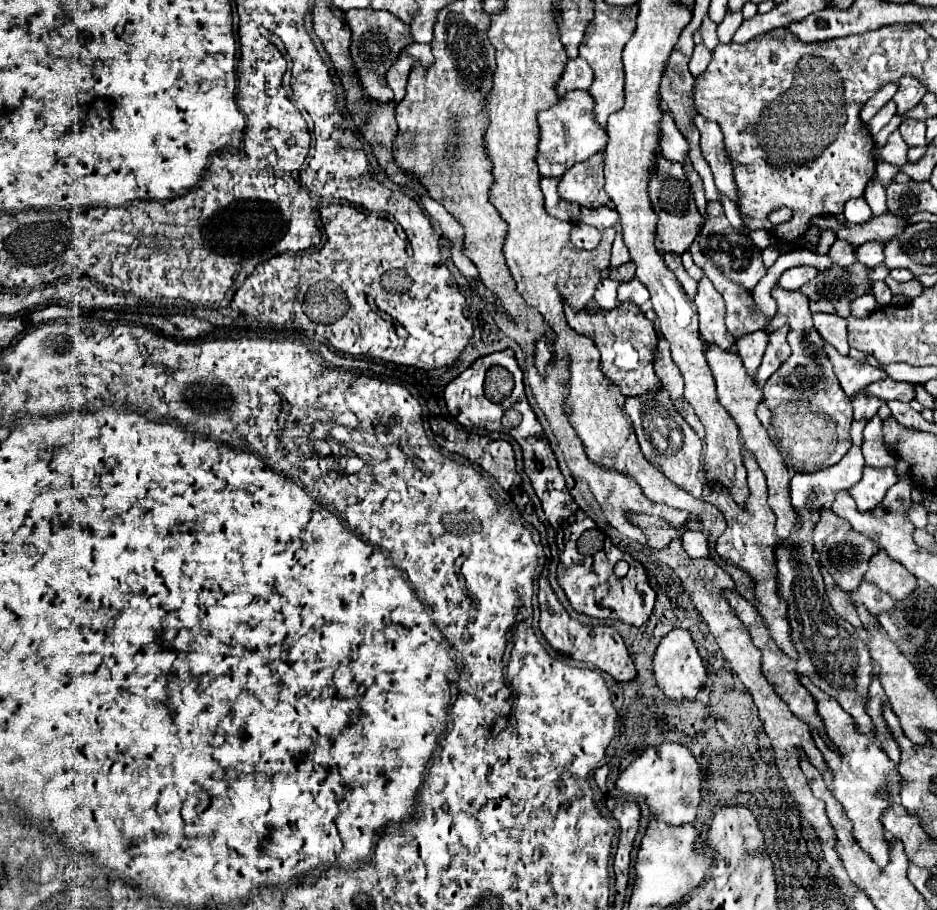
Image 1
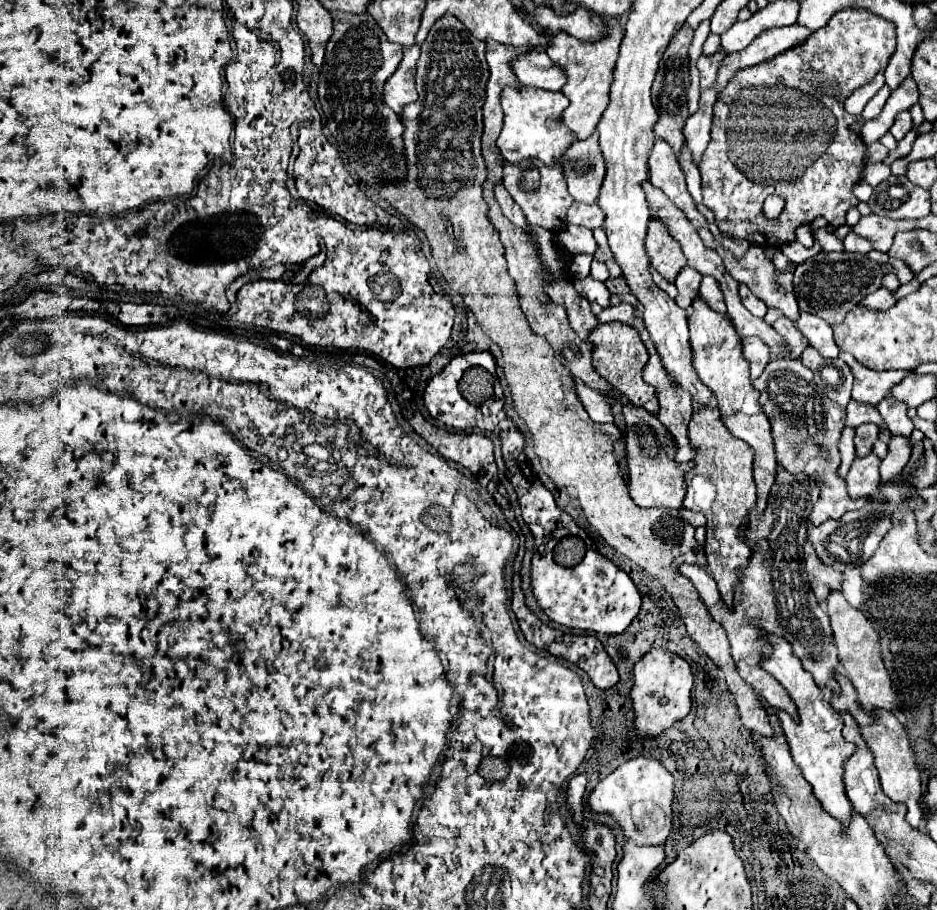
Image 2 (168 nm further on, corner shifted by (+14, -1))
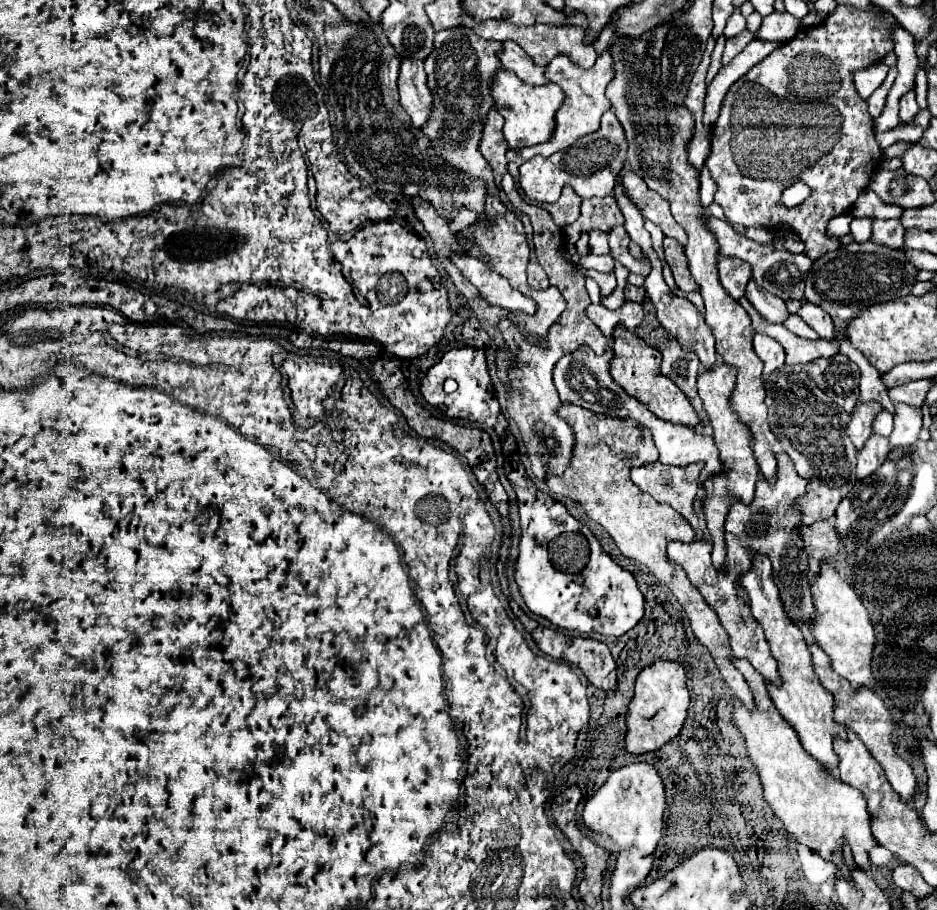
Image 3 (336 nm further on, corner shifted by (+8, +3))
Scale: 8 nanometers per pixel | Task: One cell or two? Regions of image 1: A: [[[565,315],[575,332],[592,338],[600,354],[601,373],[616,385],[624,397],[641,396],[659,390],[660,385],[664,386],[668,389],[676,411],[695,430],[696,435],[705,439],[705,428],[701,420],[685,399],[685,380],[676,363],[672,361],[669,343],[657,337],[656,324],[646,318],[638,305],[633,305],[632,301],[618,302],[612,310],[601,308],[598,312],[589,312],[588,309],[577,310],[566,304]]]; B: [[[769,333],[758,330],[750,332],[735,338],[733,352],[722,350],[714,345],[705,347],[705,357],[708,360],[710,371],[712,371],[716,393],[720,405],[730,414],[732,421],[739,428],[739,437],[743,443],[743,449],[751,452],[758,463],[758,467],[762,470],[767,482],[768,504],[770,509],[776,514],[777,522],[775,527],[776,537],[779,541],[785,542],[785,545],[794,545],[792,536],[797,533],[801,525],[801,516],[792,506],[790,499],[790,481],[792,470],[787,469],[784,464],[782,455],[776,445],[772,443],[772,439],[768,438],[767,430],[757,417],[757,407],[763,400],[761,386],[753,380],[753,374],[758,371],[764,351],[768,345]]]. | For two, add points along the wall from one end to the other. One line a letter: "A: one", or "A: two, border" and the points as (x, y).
A: two, border (659, 339), (652, 352), (652, 357), (654, 373), (661, 384)
B: two, border (735, 350), (743, 368), (752, 375)

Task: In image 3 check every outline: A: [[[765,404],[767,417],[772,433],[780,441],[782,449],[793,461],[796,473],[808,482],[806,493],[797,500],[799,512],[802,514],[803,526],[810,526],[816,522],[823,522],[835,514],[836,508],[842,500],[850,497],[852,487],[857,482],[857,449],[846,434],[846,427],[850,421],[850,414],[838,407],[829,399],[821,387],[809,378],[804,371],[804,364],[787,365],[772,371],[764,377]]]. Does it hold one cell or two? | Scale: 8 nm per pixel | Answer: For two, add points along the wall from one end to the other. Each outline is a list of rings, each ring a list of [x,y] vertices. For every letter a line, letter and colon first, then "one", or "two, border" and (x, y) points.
A: one

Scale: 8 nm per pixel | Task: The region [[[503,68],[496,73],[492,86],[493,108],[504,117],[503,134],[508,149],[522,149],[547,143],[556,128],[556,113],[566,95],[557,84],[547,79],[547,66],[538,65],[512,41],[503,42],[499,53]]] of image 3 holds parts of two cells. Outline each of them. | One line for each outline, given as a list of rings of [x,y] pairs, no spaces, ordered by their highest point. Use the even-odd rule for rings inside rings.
[[[512,41],[503,42],[503,50],[499,53],[503,68],[512,71],[525,83],[532,85],[546,85],[551,83],[547,79],[547,66],[538,65],[532,57]]]
[[[502,68],[493,80],[492,98],[493,108],[504,117],[503,134],[508,149],[522,149],[544,144],[552,139],[556,128],[556,113],[564,105],[566,95],[557,84],[525,83],[512,71]]]

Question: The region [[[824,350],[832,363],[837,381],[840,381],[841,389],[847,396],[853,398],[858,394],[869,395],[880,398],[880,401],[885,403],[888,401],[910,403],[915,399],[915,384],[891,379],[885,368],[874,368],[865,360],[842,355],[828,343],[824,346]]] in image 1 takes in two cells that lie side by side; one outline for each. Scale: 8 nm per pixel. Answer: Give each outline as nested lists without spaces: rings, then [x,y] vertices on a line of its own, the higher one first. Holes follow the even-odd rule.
[[[828,343],[824,346],[824,350],[830,363],[832,363],[837,381],[840,381],[841,389],[851,398],[858,395],[860,390],[871,385],[872,382],[888,378],[888,373],[883,367],[874,368],[865,360],[855,359],[850,355],[842,355]]]
[[[888,377],[878,382],[872,382],[871,385],[865,386],[863,390],[860,390],[858,394],[880,398],[880,401],[885,403],[888,403],[888,401],[910,403],[912,399],[915,399],[914,385]]]

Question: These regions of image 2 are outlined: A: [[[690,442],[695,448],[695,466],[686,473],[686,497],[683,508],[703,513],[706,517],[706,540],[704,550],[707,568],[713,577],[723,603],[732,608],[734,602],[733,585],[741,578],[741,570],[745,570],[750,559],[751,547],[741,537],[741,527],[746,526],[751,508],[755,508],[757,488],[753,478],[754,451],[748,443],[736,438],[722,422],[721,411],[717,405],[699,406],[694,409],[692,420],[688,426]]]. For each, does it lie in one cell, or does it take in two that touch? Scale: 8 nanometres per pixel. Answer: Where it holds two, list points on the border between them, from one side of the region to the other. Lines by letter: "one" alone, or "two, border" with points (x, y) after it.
A: one

